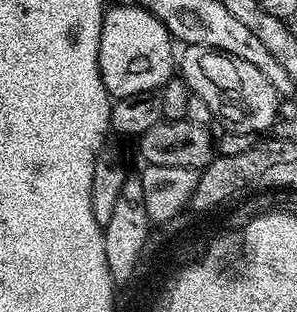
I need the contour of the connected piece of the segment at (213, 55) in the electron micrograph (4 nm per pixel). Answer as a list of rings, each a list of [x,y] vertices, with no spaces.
[[[202,45],[185,46],[184,59],[188,68],[182,72],[182,78],[188,84],[191,94],[202,97],[206,105],[210,105],[213,116],[225,123],[228,131],[250,133],[259,136],[273,130],[273,123],[281,100],[276,94],[274,85],[262,77],[250,61],[242,61],[242,57],[229,55],[227,51],[210,51]]]

